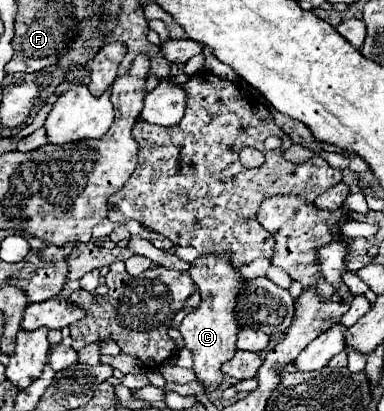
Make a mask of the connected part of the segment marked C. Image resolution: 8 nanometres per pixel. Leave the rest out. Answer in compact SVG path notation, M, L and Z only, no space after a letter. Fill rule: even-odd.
M200 256L192 262L190 266L190 276L196 282L200 294L202 294L202 302L198 306L196 312L188 314L182 324L180 324L180 334L184 338L184 346L192 352L192 360L194 366L192 370L196 372L196 380L202 382L206 392L214 392L222 380L222 364L232 360L234 352L236 352L236 334L238 334L238 322L236 322L236 290L240 290L240 282L242 276L236 272L236 268L230 266L228 256Z

